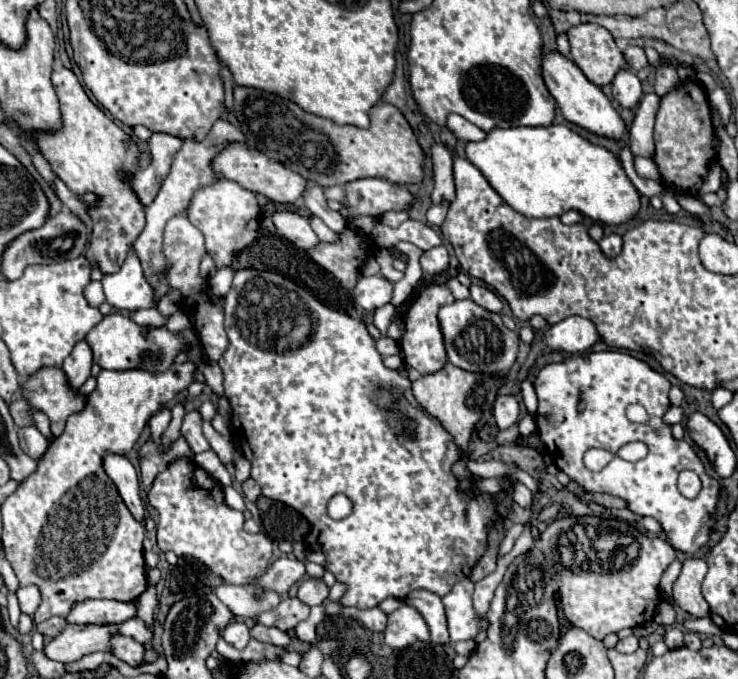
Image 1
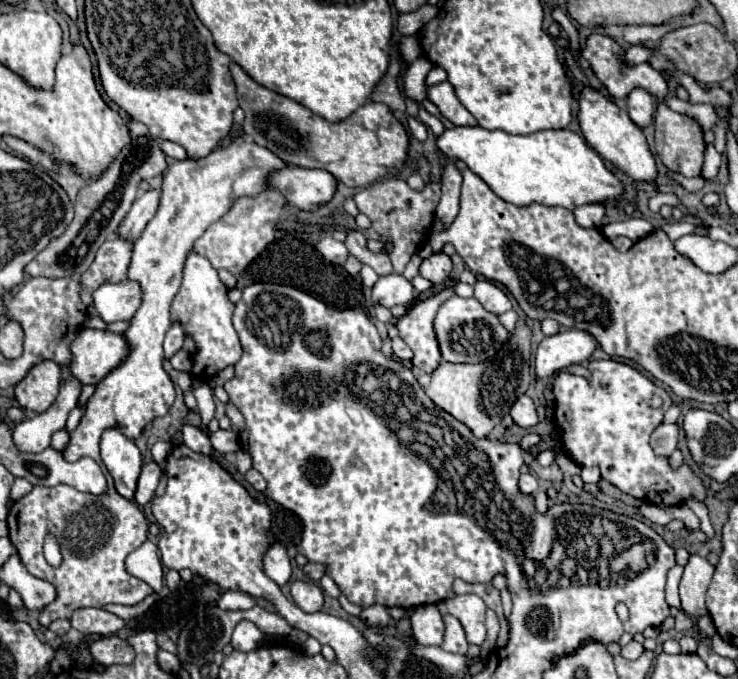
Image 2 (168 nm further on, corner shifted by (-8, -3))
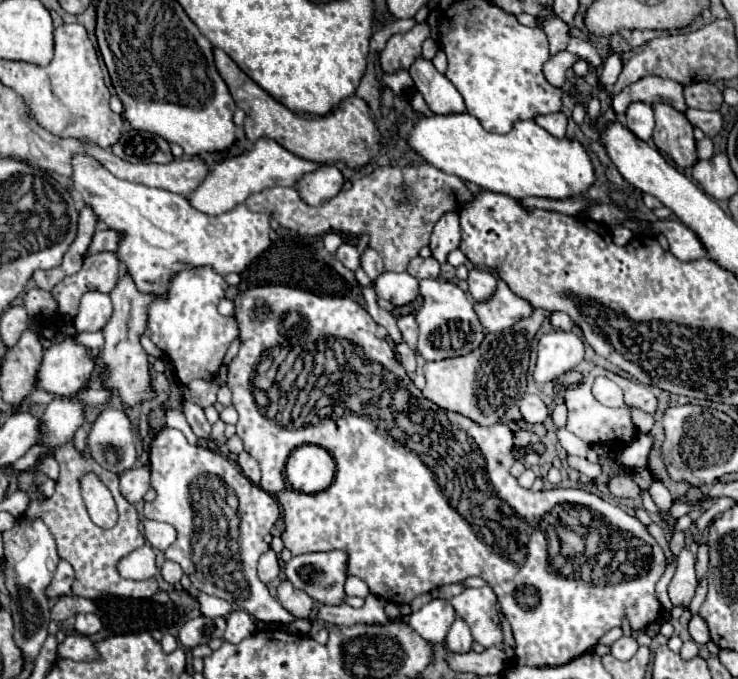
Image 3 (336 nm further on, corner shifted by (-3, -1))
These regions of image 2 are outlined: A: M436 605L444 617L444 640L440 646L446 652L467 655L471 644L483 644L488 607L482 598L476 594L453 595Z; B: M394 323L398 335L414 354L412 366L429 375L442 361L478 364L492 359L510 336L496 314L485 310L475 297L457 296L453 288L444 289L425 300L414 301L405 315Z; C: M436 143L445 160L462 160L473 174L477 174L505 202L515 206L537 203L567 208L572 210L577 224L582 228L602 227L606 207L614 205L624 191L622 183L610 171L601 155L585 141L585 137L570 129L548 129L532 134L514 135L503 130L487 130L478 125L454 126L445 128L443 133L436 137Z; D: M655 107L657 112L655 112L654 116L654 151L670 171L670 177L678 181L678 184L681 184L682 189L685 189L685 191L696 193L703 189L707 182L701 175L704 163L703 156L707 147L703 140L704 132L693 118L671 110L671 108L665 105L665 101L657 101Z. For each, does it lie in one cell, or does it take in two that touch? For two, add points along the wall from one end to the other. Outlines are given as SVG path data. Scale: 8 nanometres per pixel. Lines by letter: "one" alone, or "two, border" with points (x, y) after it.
A: two, border (443, 616), (449, 614), (458, 621), (470, 644)
B: two, border (455, 294), (451, 295), (438, 308), (432, 324), (442, 360)
C: two, border (607, 205), (602, 201), (592, 201), (583, 203), (572, 210)
D: two, border (670, 172), (676, 172), (686, 177), (700, 175)

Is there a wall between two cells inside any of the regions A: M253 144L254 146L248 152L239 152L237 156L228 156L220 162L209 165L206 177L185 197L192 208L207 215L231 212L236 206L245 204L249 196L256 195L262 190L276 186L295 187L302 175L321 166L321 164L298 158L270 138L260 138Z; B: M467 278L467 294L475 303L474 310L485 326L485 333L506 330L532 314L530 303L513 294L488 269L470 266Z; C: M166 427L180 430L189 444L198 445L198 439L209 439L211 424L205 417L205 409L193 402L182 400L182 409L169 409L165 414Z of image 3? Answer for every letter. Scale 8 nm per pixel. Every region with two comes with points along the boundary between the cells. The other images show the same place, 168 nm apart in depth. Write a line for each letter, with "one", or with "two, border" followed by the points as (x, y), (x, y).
A: one
B: two, border (497, 279), (495, 292), (490, 299), (475, 303)
C: two, border (180, 411), (183, 413), (193, 433), (199, 438)

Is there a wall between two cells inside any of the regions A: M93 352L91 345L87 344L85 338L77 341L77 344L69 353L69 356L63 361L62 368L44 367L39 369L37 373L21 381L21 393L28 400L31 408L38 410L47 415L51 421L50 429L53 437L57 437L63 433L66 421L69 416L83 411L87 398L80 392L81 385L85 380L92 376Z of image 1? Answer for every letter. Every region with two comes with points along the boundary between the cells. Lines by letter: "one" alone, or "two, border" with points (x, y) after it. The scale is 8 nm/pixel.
A: two, border (62, 367), (68, 382), (74, 388), (79, 389)

